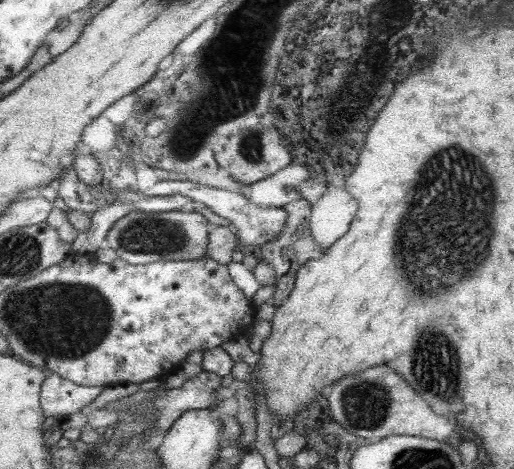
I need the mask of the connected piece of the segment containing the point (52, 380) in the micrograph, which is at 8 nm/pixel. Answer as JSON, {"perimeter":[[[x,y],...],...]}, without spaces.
{"perimeter":[[[54,374],[48,375],[42,381],[41,389],[39,390],[39,411],[42,419],[53,417],[53,426],[58,427],[62,420],[70,413],[80,412],[80,408],[88,405],[100,393],[100,388],[97,386],[82,386],[76,385],[71,381],[62,379]]]}

